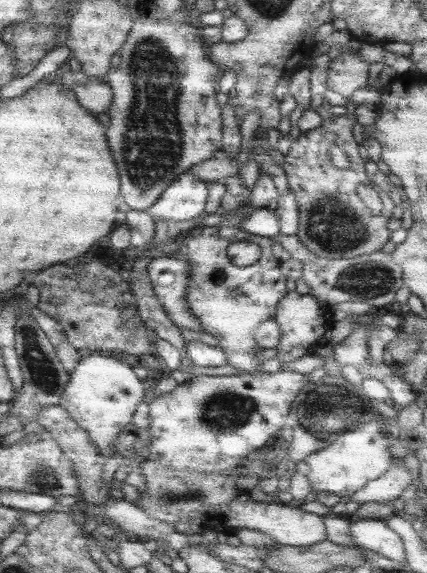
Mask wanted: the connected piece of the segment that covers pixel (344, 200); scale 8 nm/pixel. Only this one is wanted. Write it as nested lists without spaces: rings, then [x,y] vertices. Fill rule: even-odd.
[[[344,114],[338,118],[328,118],[322,120],[318,128],[302,132],[296,140],[296,144],[292,144],[284,156],[284,172],[288,178],[288,188],[296,198],[296,206],[298,206],[298,240],[304,244],[304,248],[314,254],[316,258],[326,258],[326,260],[336,260],[336,258],[358,258],[364,254],[374,254],[374,252],[382,252],[384,244],[390,242],[390,230],[386,230],[386,222],[392,216],[392,204],[384,204],[382,206],[382,214],[380,216],[372,216],[370,210],[360,202],[360,198],[356,196],[356,186],[358,184],[372,184],[372,180],[366,176],[364,172],[364,164],[358,156],[358,144],[352,138],[352,128],[356,124],[356,116],[352,114]],[[332,146],[340,146],[350,160],[350,166],[346,170],[336,168],[330,158],[328,158],[328,150]]]

